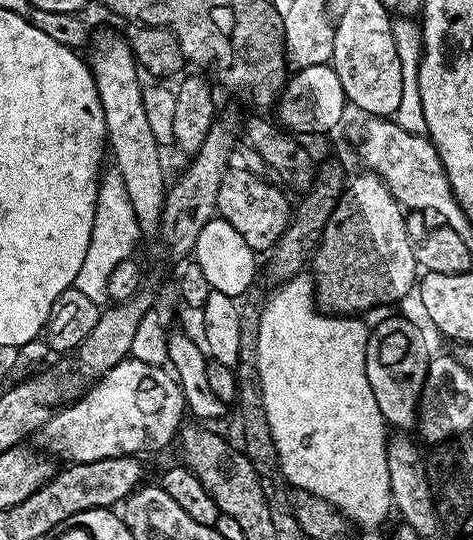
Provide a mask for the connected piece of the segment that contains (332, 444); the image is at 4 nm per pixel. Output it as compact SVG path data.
M298 274L285 281L282 288L274 297L265 301L260 318L259 336L259 370L260 382L263 383L264 410L268 414L268 426L272 426L272 438L276 442L278 451L278 465L282 467L283 477L294 488L302 488L305 492L316 494L324 498L332 507L337 508L347 521L358 524L382 524L386 515L392 512L390 498L390 483L388 482L388 458L386 457L386 442L388 439L388 425L382 416L380 406L376 406L376 394L372 394L372 386L368 382L366 369L366 347L370 341L371 329L366 328L365 319L355 318L350 314L327 314L316 307L314 286L311 277Z

